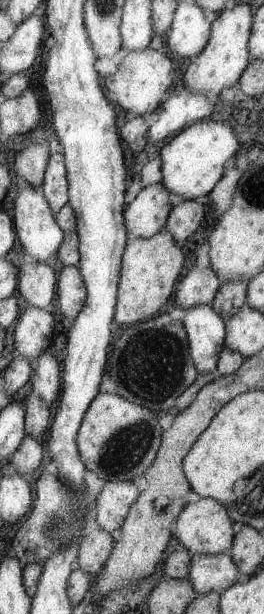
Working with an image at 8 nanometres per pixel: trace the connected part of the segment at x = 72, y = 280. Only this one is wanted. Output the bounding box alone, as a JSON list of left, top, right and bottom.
[55,266,87,321]

